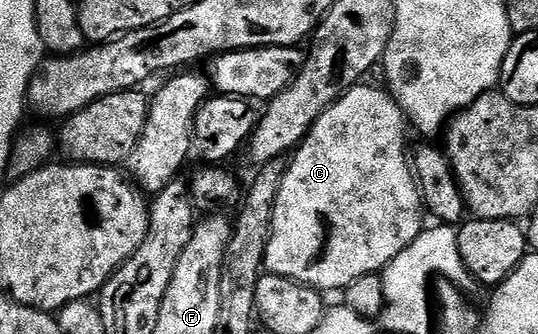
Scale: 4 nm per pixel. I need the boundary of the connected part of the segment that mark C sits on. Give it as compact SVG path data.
M361 83L353 89L349 89L339 99L325 111L314 123L311 131L304 136L298 148L291 154L287 162L284 178L278 187L278 195L274 203L274 219L272 220L272 230L270 239L266 247L264 256L264 269L274 275L282 275L291 281L297 281L303 285L309 285L311 289L329 291L336 289L342 291L354 279L362 279L362 275L371 273L380 273L392 261L397 260L418 239L418 235L425 228L426 210L424 207L424 198L420 191L420 186L416 184L416 174L412 172L410 164L409 146L404 146L404 125L406 129L406 118L400 109L400 104L392 98L392 94L383 88L375 89L369 83Z

